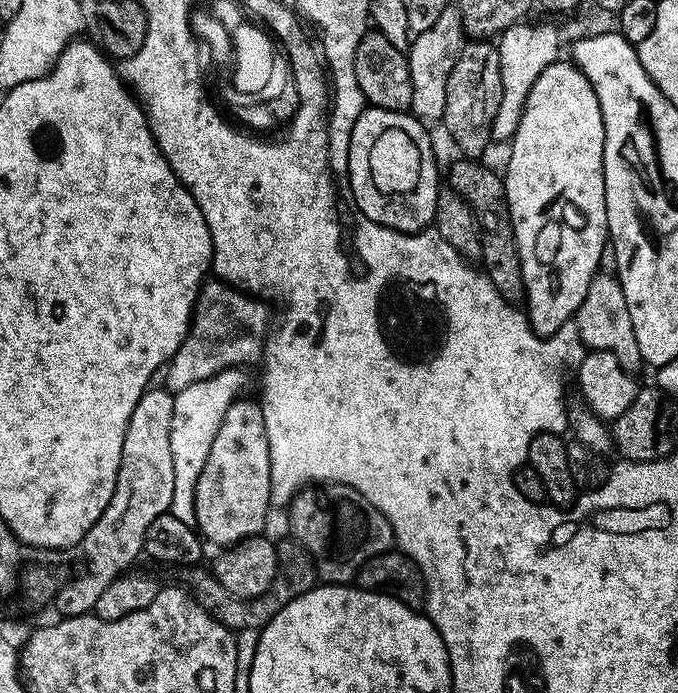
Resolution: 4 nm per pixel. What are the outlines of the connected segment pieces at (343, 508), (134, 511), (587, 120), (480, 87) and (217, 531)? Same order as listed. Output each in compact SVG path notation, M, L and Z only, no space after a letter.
M313 483L293 495L286 505L291 539L299 542L315 564L317 577L326 584L348 584L370 558L393 547L390 522L358 490L345 484Z
M160 386L145 391L134 406L123 439L122 462L119 463L114 495L80 545L88 572L76 575L65 585L63 583L53 596L52 607L59 617L89 615L106 586L123 575L143 553L145 532L150 522L171 509L174 496L174 460L170 451L173 412L174 394Z
M557 62L546 66L542 74L530 86L530 94L524 103L522 116L516 127L516 132L510 141L512 149L508 152L508 169L503 169L502 179L510 218L514 226L514 238L518 246L518 258L522 266L522 282L524 283L523 303L528 304L526 315L532 331L537 336L553 336L563 324L569 323L575 317L576 311L582 306L582 298L586 298L586 290L590 290L590 282L601 271L600 259L606 256L606 245L609 243L608 219L606 218L606 186L604 185L604 123L602 122L602 110L598 106L598 98L594 94L592 84L587 80L580 69L571 62Z
M480 38L465 43L454 70L446 82L446 110L442 127L452 135L452 140L468 158L483 157L492 140L492 119L498 114L498 102L502 98L502 70L500 49L495 43Z
M244 399L233 401L223 415L194 490L194 527L207 543L209 540L219 546L241 544L243 540L261 535L265 531L264 523L268 520L268 508L272 501L272 448L266 442L266 422L259 403L255 399Z

